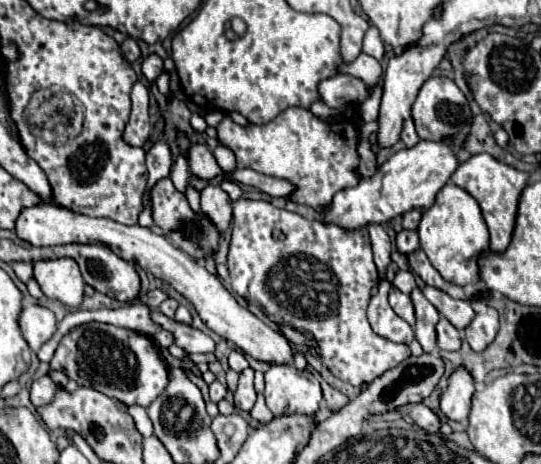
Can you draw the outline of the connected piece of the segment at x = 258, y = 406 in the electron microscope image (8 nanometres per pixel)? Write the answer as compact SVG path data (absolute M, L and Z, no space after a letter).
M259 395L259 397L257 397L257 403L255 403L255 407L251 409L251 417L253 417L253 419L257 419L259 423L269 423L269 421L273 419L271 411L269 411L269 409L267 409L267 405L265 405L263 395Z

